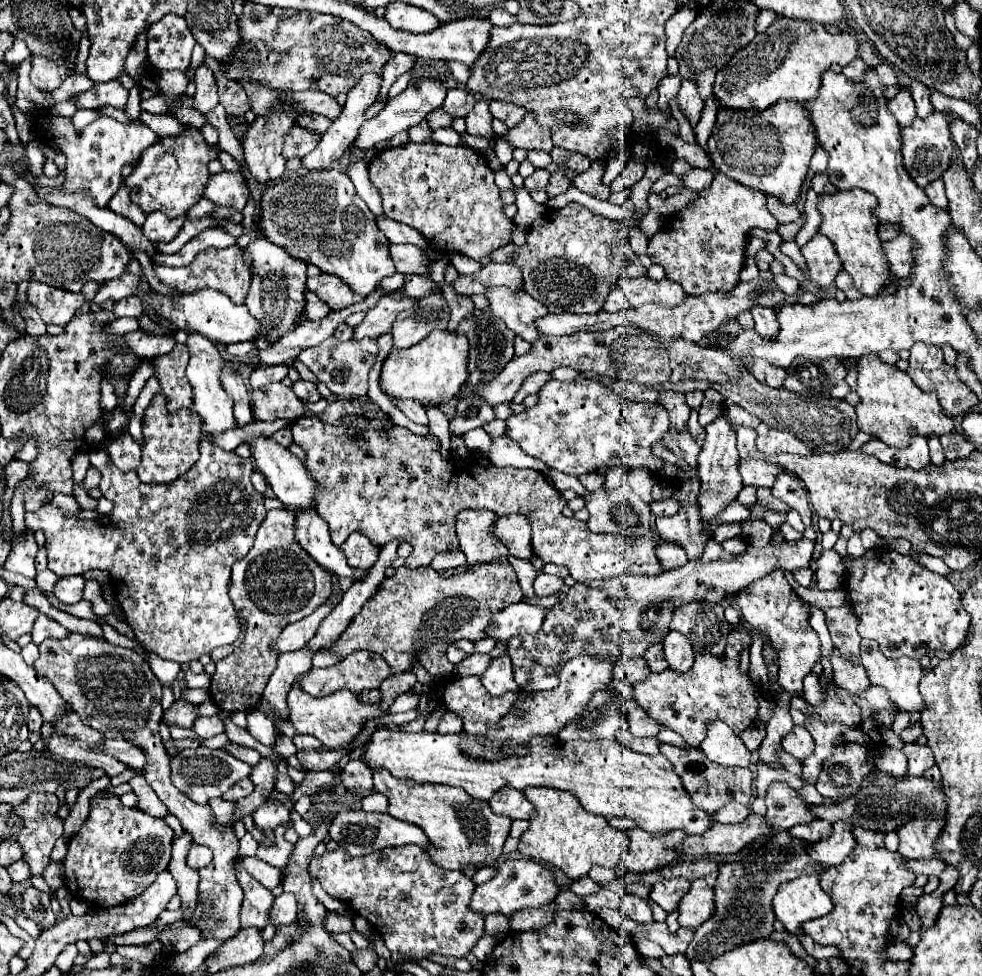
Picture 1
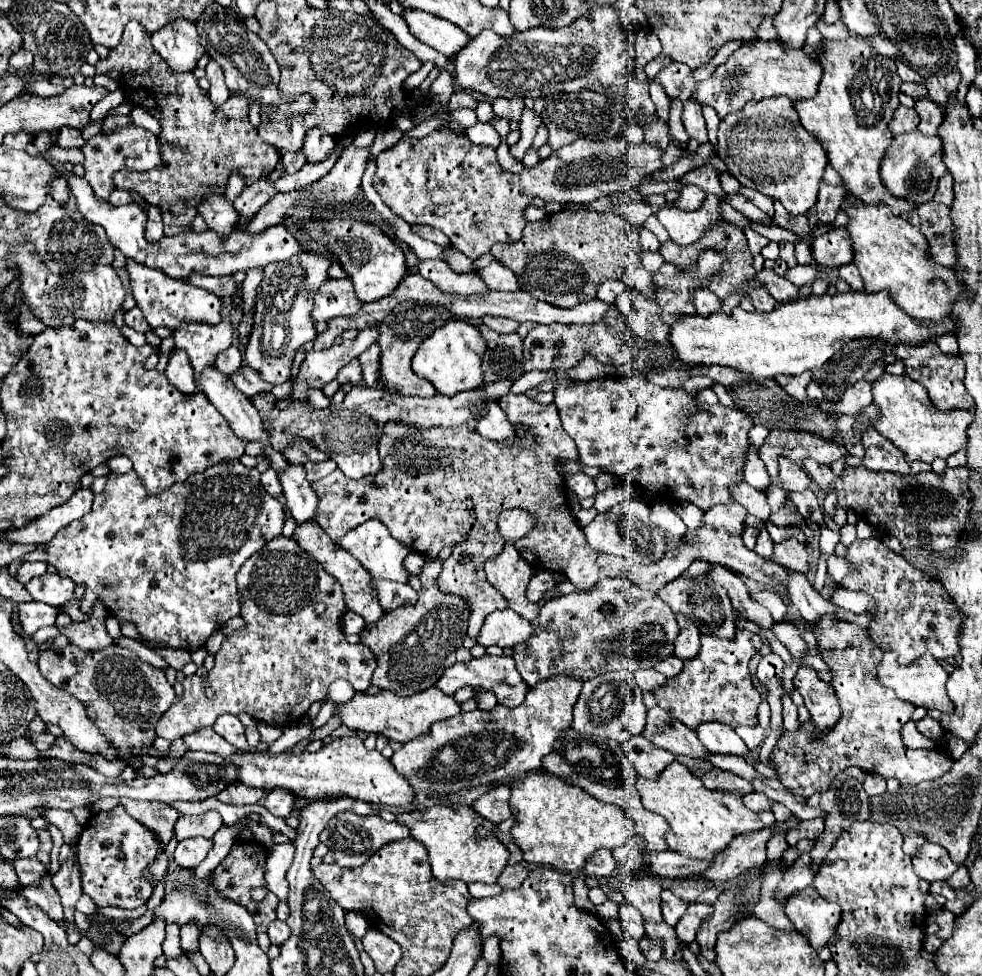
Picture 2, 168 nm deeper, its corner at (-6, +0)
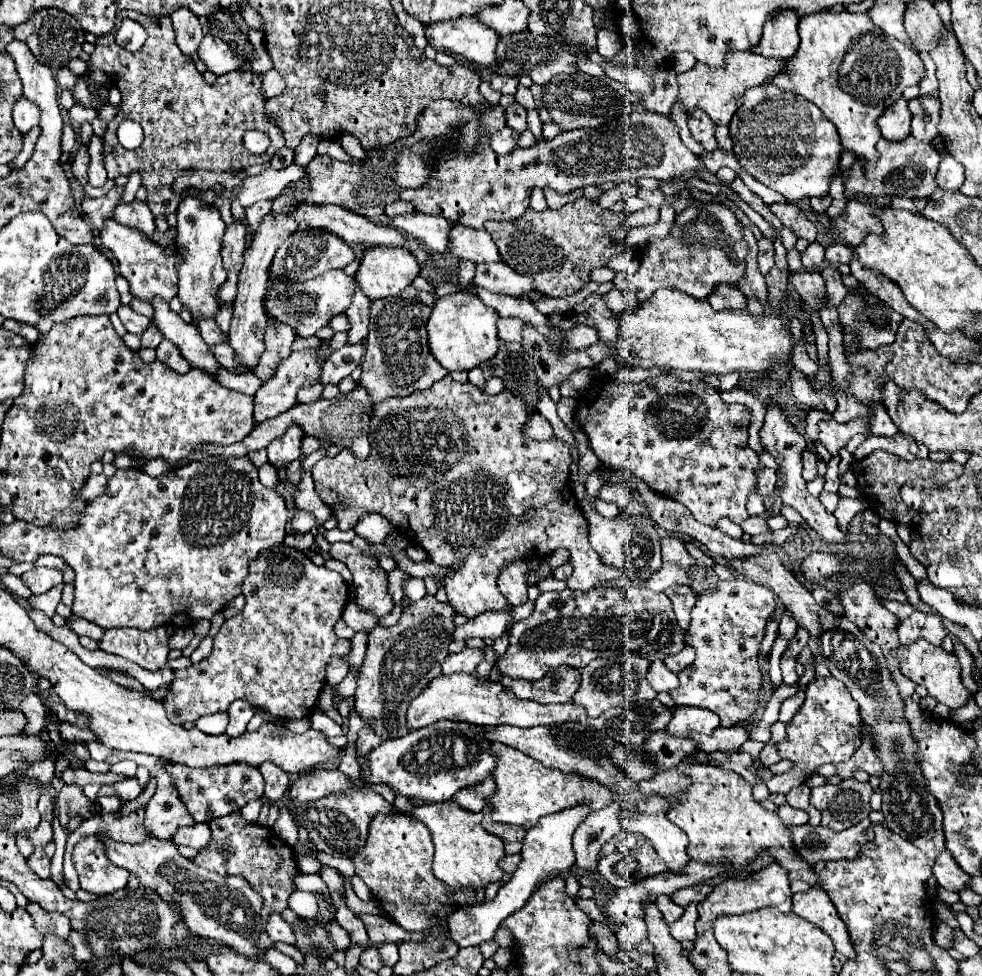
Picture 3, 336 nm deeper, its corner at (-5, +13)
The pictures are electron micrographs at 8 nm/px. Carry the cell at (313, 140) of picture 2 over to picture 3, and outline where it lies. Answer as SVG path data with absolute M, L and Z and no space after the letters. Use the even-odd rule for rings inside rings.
M305 136L301 140L301 144L295 148L295 164L309 164L315 154L317 154L317 144L319 144L319 136Z

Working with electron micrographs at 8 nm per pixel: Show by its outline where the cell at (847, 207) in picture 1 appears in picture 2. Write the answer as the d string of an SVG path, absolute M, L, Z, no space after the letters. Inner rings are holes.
M880 203L860 207L844 205L844 211L850 217L846 229L854 243L854 265L864 279L866 291L886 289L900 309L920 321L936 323L952 313L956 299L966 295L964 285L954 271L932 263L928 257L928 239L918 227L892 215L892 211Z

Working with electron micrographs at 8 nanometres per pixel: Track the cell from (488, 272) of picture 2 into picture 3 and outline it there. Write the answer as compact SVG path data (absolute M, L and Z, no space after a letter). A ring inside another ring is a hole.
M453 224L451 228L451 254L475 264L501 262L499 250L487 230L473 230L459 224Z

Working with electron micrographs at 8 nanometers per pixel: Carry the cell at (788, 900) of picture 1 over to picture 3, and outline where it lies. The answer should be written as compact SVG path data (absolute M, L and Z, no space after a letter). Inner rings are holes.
M819 886L809 888L807 892L793 894L791 910L809 922L815 922L815 926L819 926L833 940L835 950L839 950L845 958L849 958L849 960L855 958L855 950L851 946L847 928L845 928L843 920L839 918L829 896Z

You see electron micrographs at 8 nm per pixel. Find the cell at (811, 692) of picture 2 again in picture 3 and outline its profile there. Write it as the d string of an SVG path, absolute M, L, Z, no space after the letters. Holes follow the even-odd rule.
M815 678L809 682L805 692L805 702L793 720L787 726L787 738L777 744L783 758L795 762L795 768L777 774L767 780L767 788L771 794L787 794L791 788L803 784L813 768L827 762L843 762L849 760L853 750L859 746L859 704L851 698L849 690L837 678Z

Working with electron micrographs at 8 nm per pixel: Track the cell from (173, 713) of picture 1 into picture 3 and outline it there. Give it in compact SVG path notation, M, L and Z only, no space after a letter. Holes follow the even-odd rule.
M279 544L279 548L269 548L267 552L259 552L259 556L255 560L251 560L251 564L249 564L249 576L243 580L241 590L243 590L243 596L245 596L245 606L243 606L243 610L237 616L233 616L233 618L229 618L229 620L223 622L223 626L219 628L219 632L217 632L217 636L213 640L213 652L205 660L201 660L197 664L191 664L185 670L175 670L175 678L171 682L171 692L169 692L167 700L163 700L163 708L165 708L165 712L167 712L167 716L169 716L169 720L173 724L195 722L203 714L225 712L227 706L233 700L247 700L247 702L251 702L253 708L265 710L273 718L281 718L281 720L299 720L299 718L305 718L315 708L315 700L317 700L317 694L321 692L321 688L325 684L325 674L327 674L327 666L329 666L331 658L333 656L347 656L351 652L351 640L341 640L333 632L333 626L341 618L343 608L345 608L347 600L349 600L349 586L347 586L347 582L343 580L343 576L339 572L329 570L327 566L317 566L305 554L301 554L297 548L287 546L287 544Z

